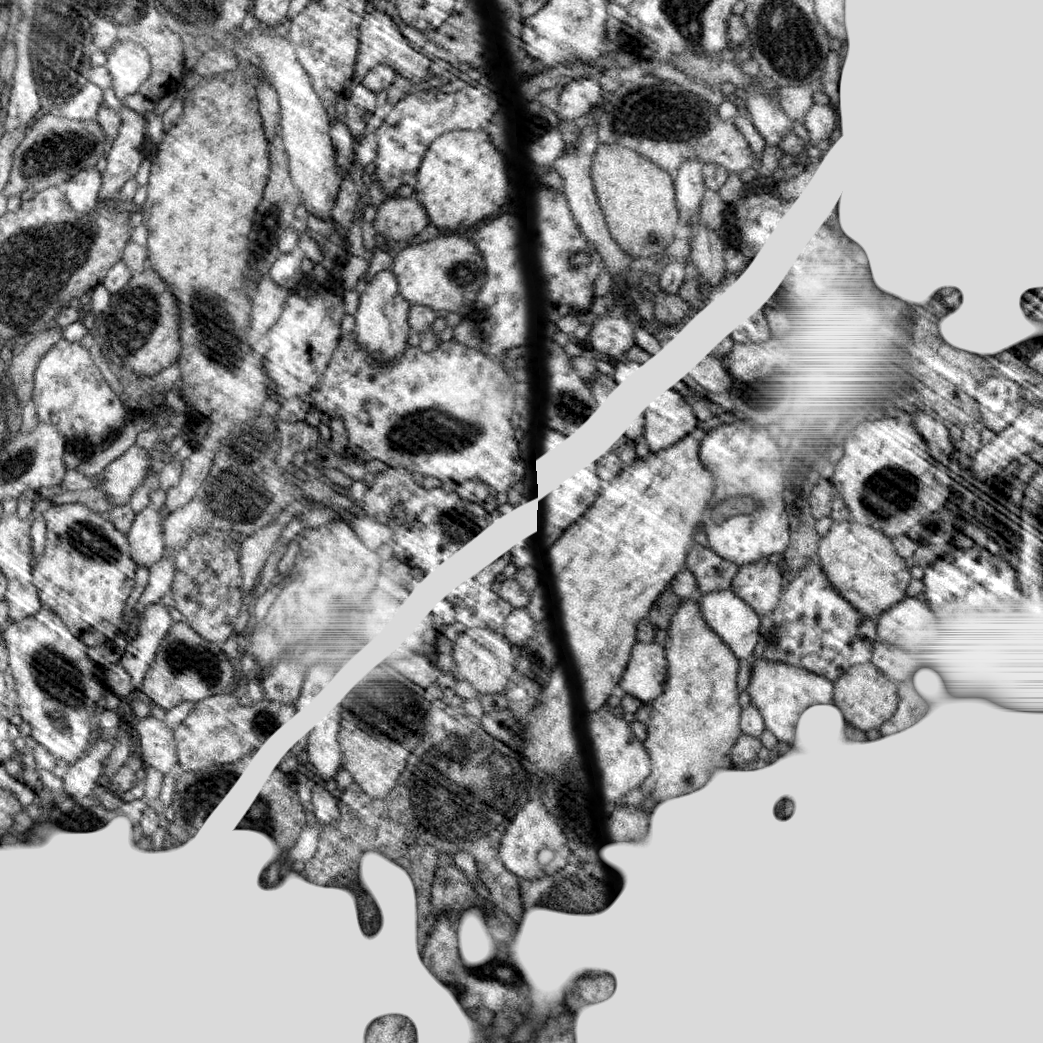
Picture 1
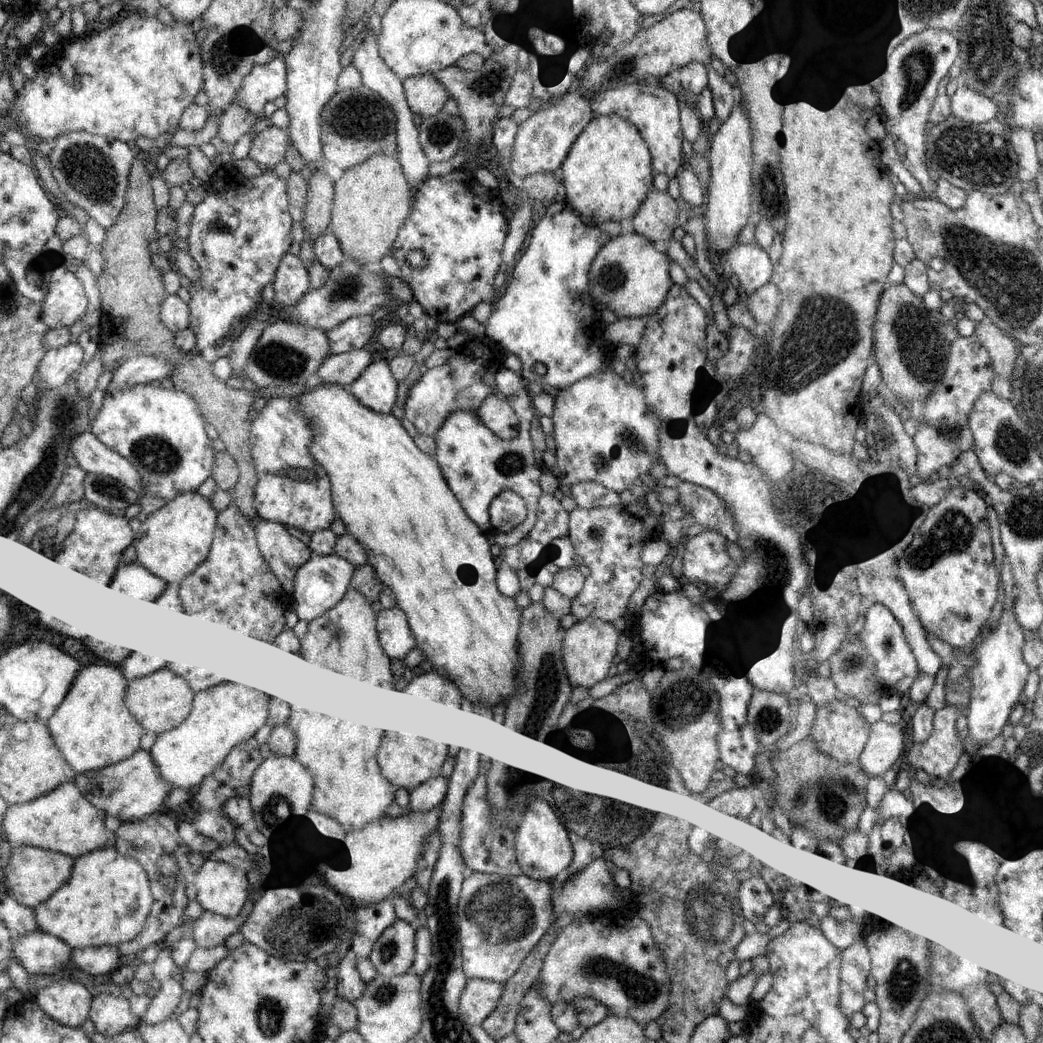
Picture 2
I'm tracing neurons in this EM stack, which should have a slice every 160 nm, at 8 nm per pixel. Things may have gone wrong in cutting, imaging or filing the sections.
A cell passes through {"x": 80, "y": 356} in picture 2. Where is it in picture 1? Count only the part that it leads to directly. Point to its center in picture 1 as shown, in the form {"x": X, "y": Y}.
{"x": 998, "y": 400}

